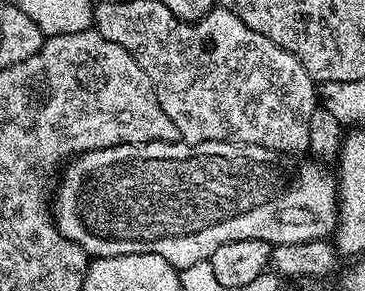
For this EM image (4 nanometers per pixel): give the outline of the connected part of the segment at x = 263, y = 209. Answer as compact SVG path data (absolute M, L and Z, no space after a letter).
M122 143L118 147L105 147L104 149L96 149L95 151L85 151L83 155L76 155L73 159L65 164L64 170L61 172L60 180L62 184L58 187L58 200L55 198L52 203L54 215L54 223L60 229L60 233L68 241L72 241L76 245L80 245L80 249L84 249L87 255L103 259L104 257L116 257L117 255L139 255L140 253L156 253L160 257L164 257L164 261L168 261L179 269L188 265L196 265L200 261L210 259L212 253L216 253L216 249L220 249L220 245L228 245L232 241L244 241L245 239L255 239L256 241L264 241L268 244L279 243L280 245L296 245L297 243L310 243L314 239L330 239L334 232L338 230L338 176L333 170L330 171L322 163L317 163L314 159L306 159L297 167L295 160L289 155L284 155L272 149L257 147L252 144L238 143L202 143L192 145L190 143Z

